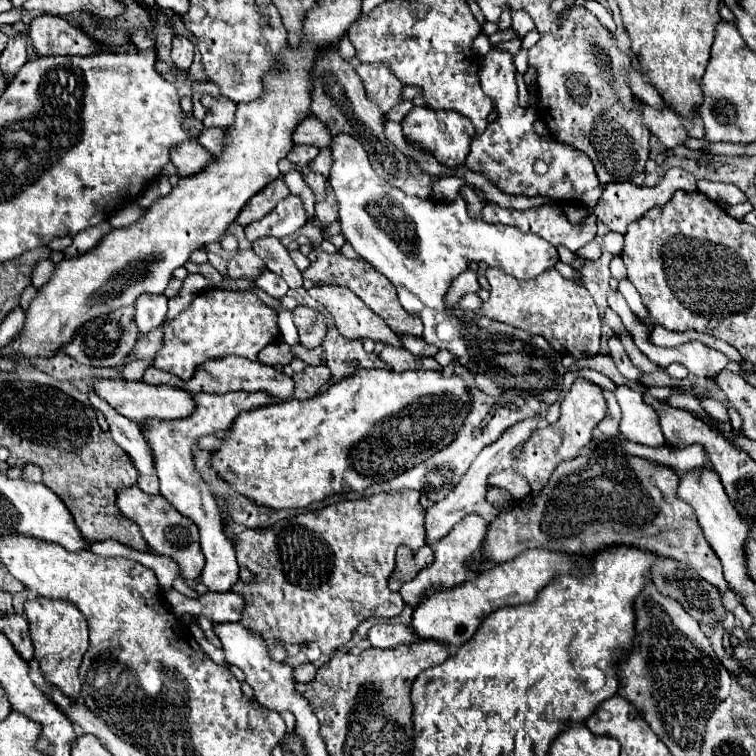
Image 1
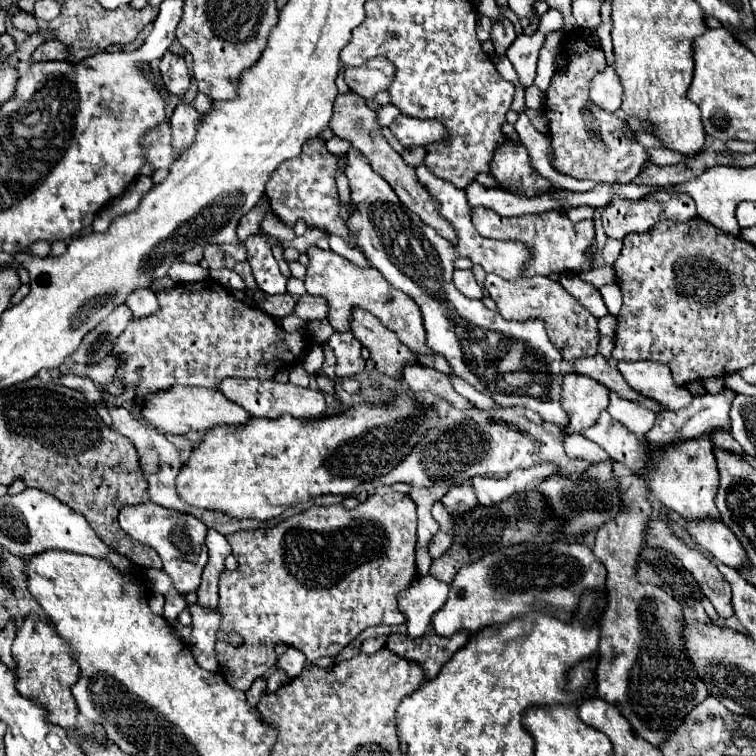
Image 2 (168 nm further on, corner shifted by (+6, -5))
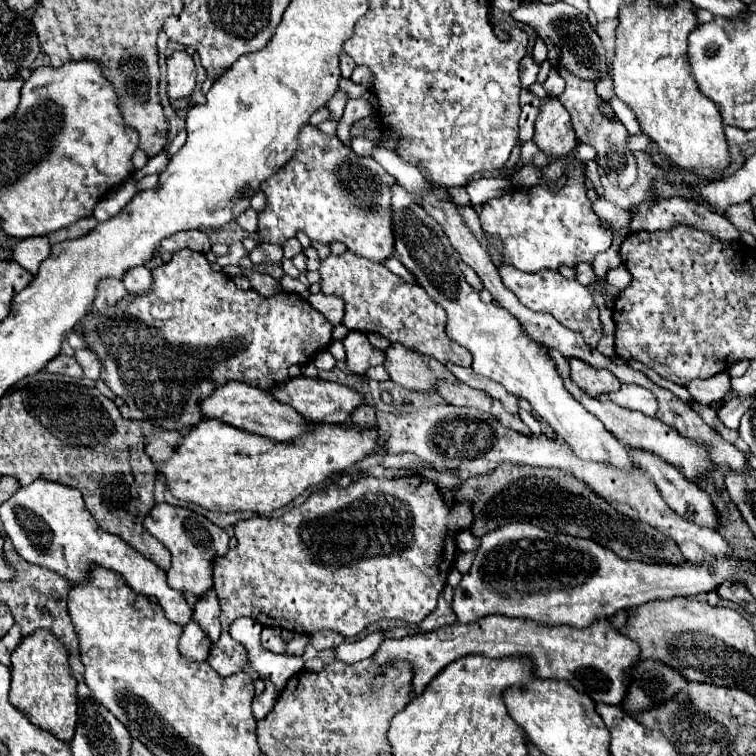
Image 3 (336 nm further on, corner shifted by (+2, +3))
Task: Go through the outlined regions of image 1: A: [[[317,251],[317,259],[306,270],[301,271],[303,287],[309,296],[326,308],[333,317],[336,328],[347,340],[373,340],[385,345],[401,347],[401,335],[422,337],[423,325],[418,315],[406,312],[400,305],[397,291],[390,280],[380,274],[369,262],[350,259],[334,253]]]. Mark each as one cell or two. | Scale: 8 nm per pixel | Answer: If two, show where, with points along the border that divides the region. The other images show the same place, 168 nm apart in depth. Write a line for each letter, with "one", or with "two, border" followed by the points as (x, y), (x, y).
A: two, border (307, 290), (314, 285), (323, 284), (345, 286), (399, 336)

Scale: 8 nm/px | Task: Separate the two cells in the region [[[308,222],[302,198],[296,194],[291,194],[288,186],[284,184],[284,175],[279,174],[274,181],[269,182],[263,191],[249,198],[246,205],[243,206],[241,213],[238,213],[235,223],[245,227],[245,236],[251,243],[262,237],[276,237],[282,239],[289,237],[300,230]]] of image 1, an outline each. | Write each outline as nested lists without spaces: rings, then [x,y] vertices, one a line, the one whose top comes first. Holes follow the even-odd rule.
[[[279,174],[274,181],[269,182],[263,191],[249,198],[246,205],[243,206],[241,213],[238,213],[235,223],[239,226],[248,226],[251,222],[262,220],[266,214],[272,212],[277,204],[289,196],[290,190],[284,184],[284,175]]]
[[[296,194],[286,196],[281,200],[272,212],[245,226],[245,236],[251,243],[262,237],[276,237],[282,239],[289,237],[300,230],[308,222],[302,198]]]

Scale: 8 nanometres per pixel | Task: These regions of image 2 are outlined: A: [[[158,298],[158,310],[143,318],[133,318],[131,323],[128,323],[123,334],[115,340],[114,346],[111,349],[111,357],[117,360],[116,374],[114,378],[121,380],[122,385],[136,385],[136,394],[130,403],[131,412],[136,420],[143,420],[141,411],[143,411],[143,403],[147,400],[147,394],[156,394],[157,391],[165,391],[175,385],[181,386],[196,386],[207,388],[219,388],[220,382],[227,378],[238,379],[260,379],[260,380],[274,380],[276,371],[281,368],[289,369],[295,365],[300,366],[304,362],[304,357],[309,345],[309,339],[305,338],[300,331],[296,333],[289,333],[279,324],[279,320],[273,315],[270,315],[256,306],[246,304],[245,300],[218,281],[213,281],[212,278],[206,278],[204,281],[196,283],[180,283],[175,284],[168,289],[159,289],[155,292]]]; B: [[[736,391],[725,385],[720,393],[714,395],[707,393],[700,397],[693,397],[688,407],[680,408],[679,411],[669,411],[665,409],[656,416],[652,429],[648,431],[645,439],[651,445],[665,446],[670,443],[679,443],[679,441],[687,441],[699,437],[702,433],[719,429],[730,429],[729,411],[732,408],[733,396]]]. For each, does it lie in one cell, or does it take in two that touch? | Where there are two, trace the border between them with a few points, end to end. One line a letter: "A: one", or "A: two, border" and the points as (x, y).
A: one
B: one

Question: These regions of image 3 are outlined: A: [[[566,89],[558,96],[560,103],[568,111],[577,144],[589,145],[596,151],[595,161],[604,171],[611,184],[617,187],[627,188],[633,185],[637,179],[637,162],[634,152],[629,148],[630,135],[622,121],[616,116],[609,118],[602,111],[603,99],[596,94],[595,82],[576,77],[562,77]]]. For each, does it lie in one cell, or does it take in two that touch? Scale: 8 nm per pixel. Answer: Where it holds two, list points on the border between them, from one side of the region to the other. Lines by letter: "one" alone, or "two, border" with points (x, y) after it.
A: one

